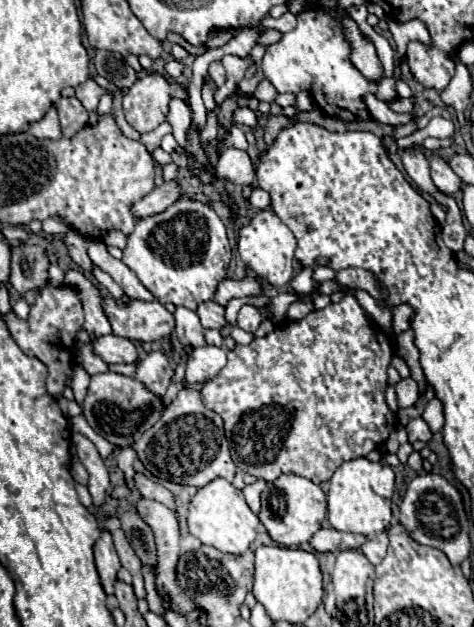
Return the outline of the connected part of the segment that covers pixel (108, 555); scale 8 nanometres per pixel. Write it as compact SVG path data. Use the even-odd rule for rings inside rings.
M102 530L100 538L94 544L94 560L100 574L100 582L104 586L106 594L114 594L114 582L117 580L117 573L120 570L120 560L114 550L112 534L108 530Z

